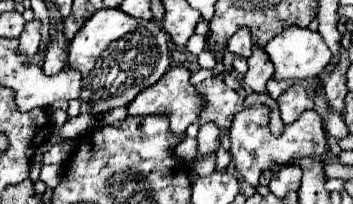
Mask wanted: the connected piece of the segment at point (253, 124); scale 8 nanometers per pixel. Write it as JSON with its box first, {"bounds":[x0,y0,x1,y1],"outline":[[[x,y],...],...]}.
{"bounds":[229,106,327,186],"outline":[[[253,106],[239,112],[229,128],[231,134],[231,156],[235,162],[235,170],[241,174],[241,178],[257,186],[259,176],[269,170],[273,164],[291,164],[295,158],[321,158],[327,152],[327,134],[323,128],[323,118],[315,110],[307,110],[295,120],[291,126],[285,126],[285,132],[275,138],[269,132],[269,108],[267,106]]]}

